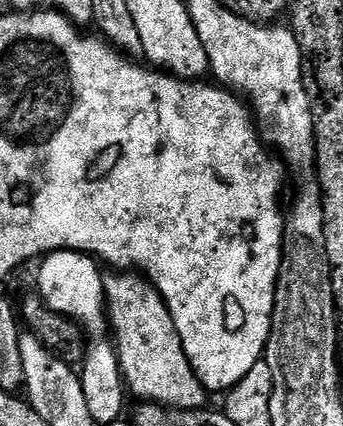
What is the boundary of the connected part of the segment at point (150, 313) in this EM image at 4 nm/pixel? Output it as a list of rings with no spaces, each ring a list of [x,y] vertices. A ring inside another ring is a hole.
[[[114,272],[114,275],[105,279],[106,309],[108,322],[112,327],[113,337],[116,339],[118,351],[118,367],[122,370],[122,377],[129,393],[134,394],[146,404],[168,406],[176,410],[200,410],[207,405],[208,391],[202,385],[188,356],[184,352],[184,344],[176,330],[176,324],[170,310],[166,307],[165,300],[160,292],[141,273],[138,272]]]

